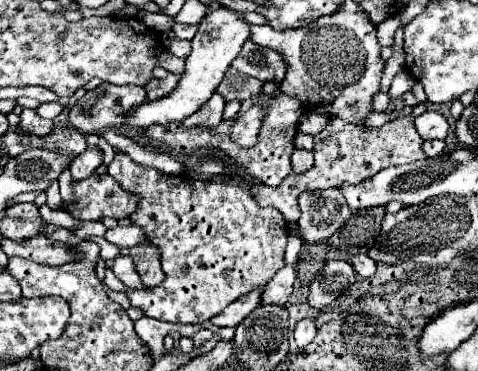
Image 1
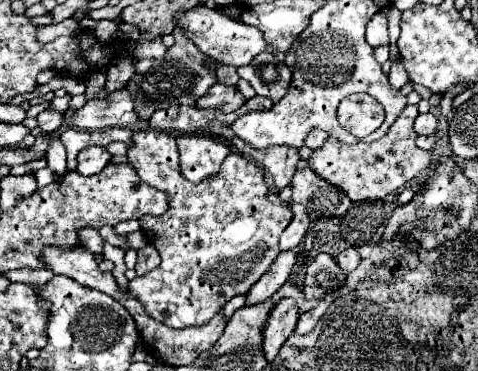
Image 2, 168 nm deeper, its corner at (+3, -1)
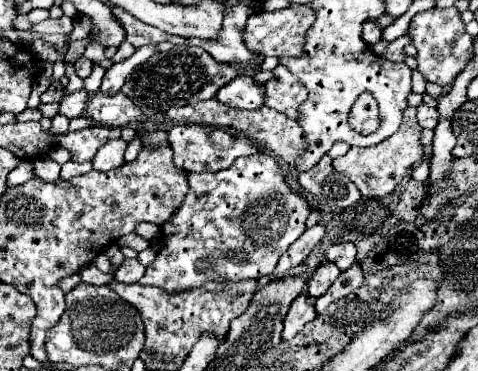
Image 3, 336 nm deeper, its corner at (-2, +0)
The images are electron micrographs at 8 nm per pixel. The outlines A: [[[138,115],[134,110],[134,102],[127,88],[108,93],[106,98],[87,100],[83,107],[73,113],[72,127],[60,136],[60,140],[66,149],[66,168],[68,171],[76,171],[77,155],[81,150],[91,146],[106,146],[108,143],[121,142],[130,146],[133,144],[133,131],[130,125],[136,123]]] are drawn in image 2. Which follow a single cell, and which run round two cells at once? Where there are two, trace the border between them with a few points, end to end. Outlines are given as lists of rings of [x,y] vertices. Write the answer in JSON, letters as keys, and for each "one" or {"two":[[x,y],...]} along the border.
{"A":{"two":[[71,127],[83,130],[110,127],[128,128]]}}

